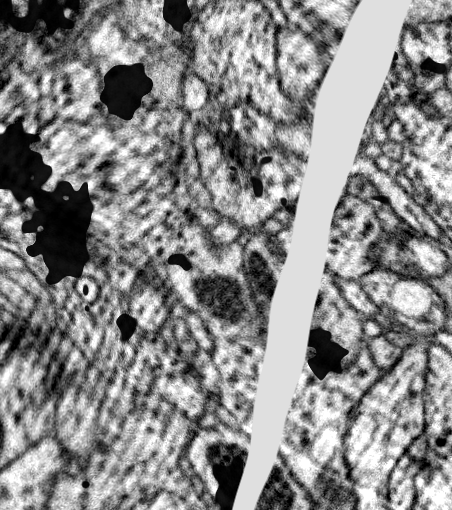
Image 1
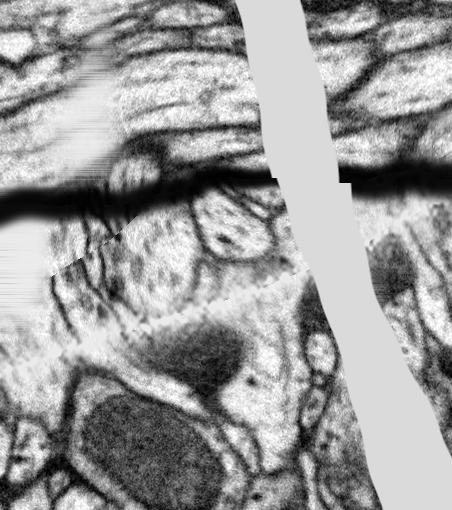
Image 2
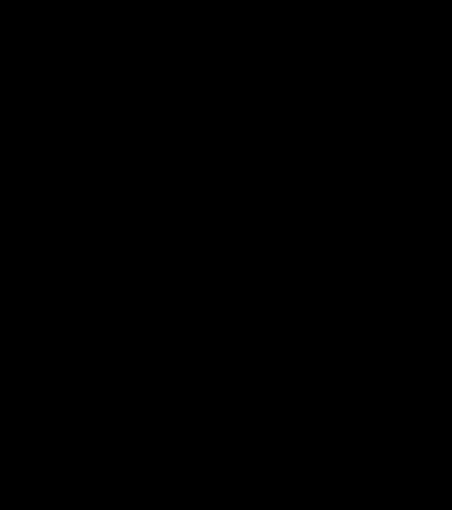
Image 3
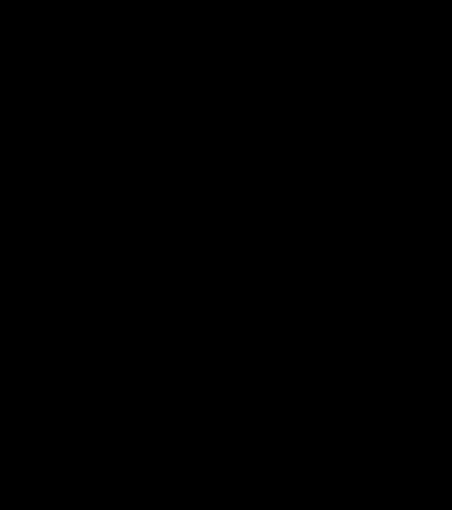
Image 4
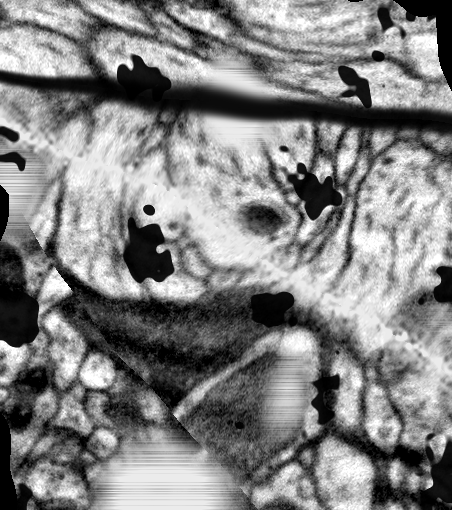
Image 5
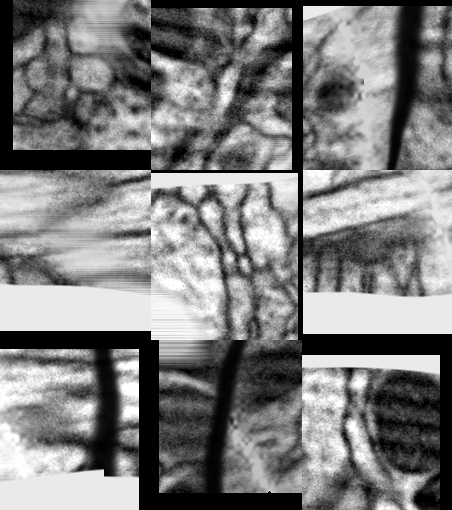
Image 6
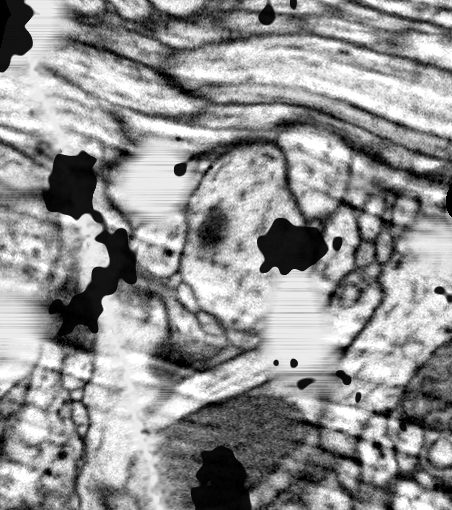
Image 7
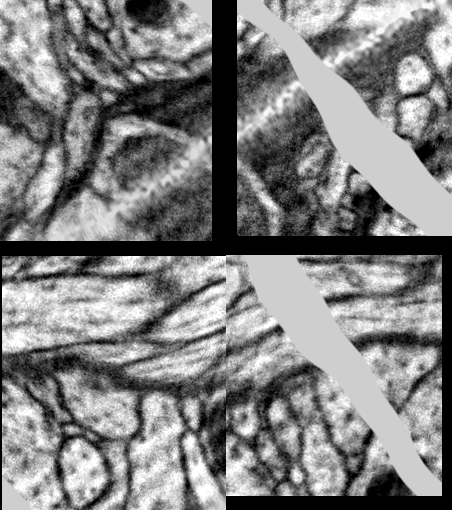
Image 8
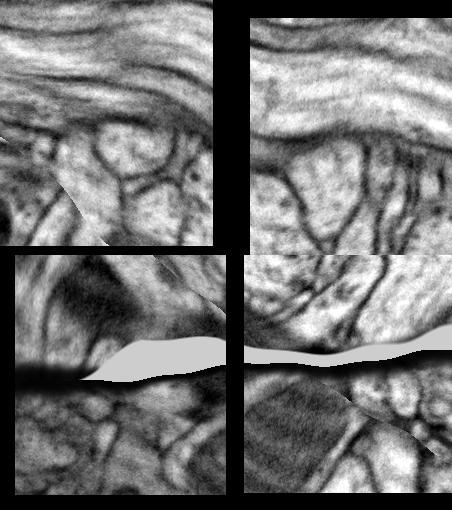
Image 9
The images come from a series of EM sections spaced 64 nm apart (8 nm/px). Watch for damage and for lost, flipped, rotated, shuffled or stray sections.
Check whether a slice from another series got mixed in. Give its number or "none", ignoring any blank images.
1

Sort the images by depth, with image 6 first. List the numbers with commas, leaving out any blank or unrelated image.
6, 8, 5, 9, 2, 7

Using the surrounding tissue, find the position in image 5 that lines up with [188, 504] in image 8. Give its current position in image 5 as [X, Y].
[57, 252]

